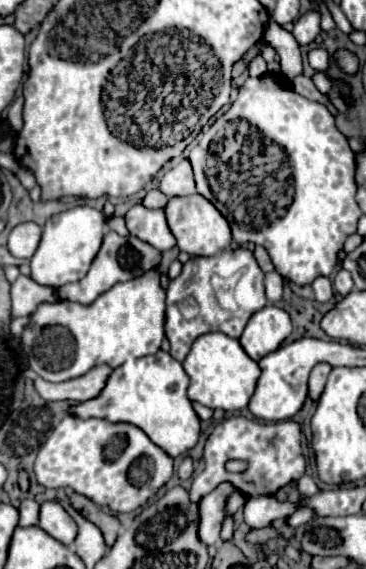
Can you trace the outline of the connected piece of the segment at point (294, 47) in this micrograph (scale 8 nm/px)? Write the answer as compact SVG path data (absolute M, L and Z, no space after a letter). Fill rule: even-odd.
M269 17L269 21L267 21L267 29L263 33L263 41L269 43L277 51L281 73L287 79L293 79L295 75L299 75L303 71L299 43L295 41L293 33L283 29L273 17Z

